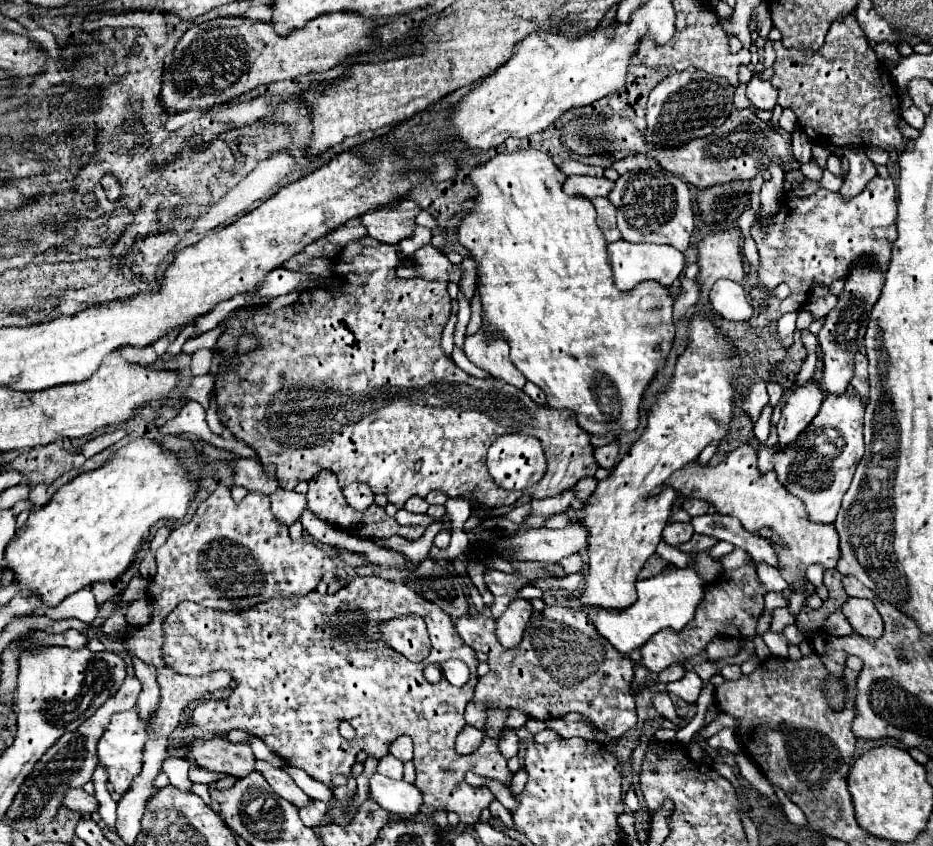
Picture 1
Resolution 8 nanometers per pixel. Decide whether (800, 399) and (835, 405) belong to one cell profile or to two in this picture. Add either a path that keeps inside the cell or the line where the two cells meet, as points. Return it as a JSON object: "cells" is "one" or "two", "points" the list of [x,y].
{"cells":"two","points":[[778,443],[785,447],[794,442],[797,436],[800,436],[801,432],[811,423],[811,420],[817,417],[827,394]]}

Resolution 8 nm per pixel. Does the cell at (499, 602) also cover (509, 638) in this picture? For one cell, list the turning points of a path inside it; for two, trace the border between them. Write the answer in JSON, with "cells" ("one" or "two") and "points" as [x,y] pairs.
{"cells":"two","points":[[495,622],[507,610],[507,606],[515,597]]}

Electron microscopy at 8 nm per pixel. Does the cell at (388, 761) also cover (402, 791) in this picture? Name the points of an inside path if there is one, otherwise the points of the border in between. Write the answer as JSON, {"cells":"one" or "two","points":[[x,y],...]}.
{"cells":"two","points":[[376,771],[379,774],[386,776],[387,778],[392,778],[393,780],[403,779]]}

